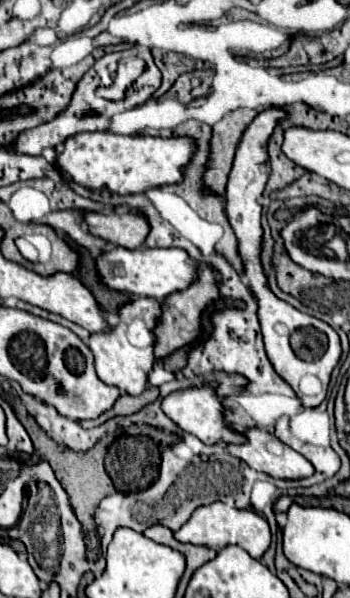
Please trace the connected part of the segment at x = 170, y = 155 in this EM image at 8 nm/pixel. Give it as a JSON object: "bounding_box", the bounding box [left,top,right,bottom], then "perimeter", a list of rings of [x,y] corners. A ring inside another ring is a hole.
{"bounding_box":[57,133,195,195],"perimeter":[[[77,133],[63,143],[61,153],[57,155],[57,167],[69,175],[75,183],[87,189],[109,189],[117,195],[145,193],[151,187],[179,183],[183,179],[183,167],[189,163],[195,145],[189,137],[129,137],[115,133]]]}

